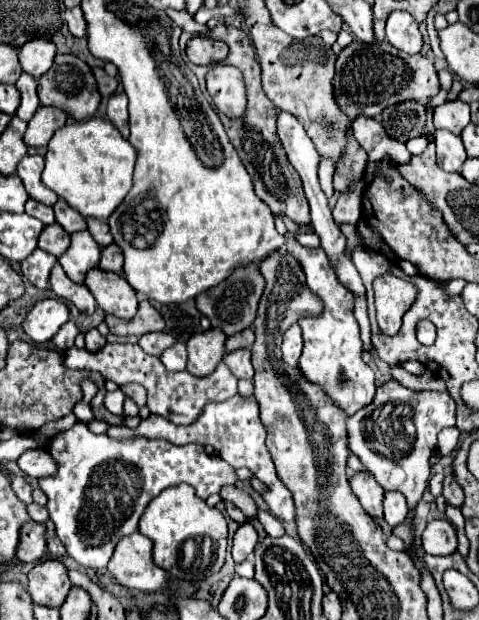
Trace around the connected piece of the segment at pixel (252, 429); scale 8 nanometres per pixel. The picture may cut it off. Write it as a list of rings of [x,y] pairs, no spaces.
[[[232,396],[226,402],[218,402],[218,404],[208,404],[204,408],[204,414],[200,414],[200,418],[188,426],[176,426],[174,422],[170,422],[168,418],[160,416],[160,414],[150,414],[146,420],[140,422],[140,426],[136,430],[124,428],[124,426],[110,426],[108,436],[112,438],[136,438],[136,436],[144,436],[144,438],[162,438],[168,440],[176,446],[182,444],[212,444],[216,454],[220,458],[224,458],[230,466],[246,466],[252,470],[252,474],[262,480],[268,486],[268,492],[262,496],[268,504],[268,508],[272,510],[272,514],[280,520],[294,520],[294,502],[292,502],[292,494],[288,492],[288,488],[278,480],[276,476],[276,468],[272,462],[271,455],[266,450],[264,438],[266,438],[266,430],[258,418],[258,402],[254,396]]]

